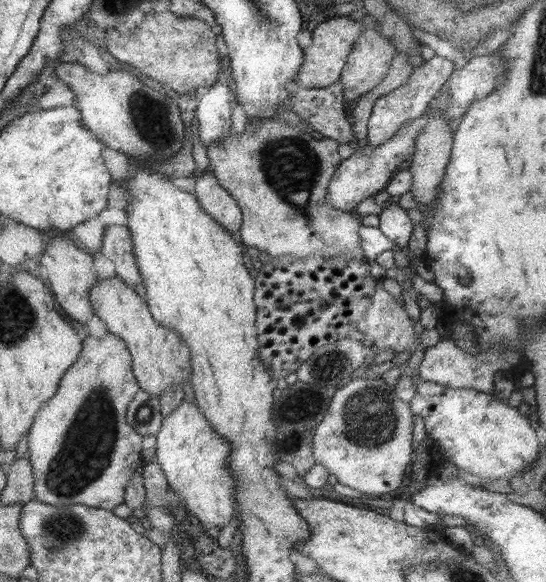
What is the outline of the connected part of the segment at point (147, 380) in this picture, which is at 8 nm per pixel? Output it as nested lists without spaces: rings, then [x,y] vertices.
[[[118,276],[99,281],[90,290],[90,302],[97,320],[102,320],[110,333],[120,337],[132,356],[132,368],[139,388],[150,395],[162,396],[171,386],[184,386],[192,376],[191,352],[176,331],[158,325],[147,302]]]

